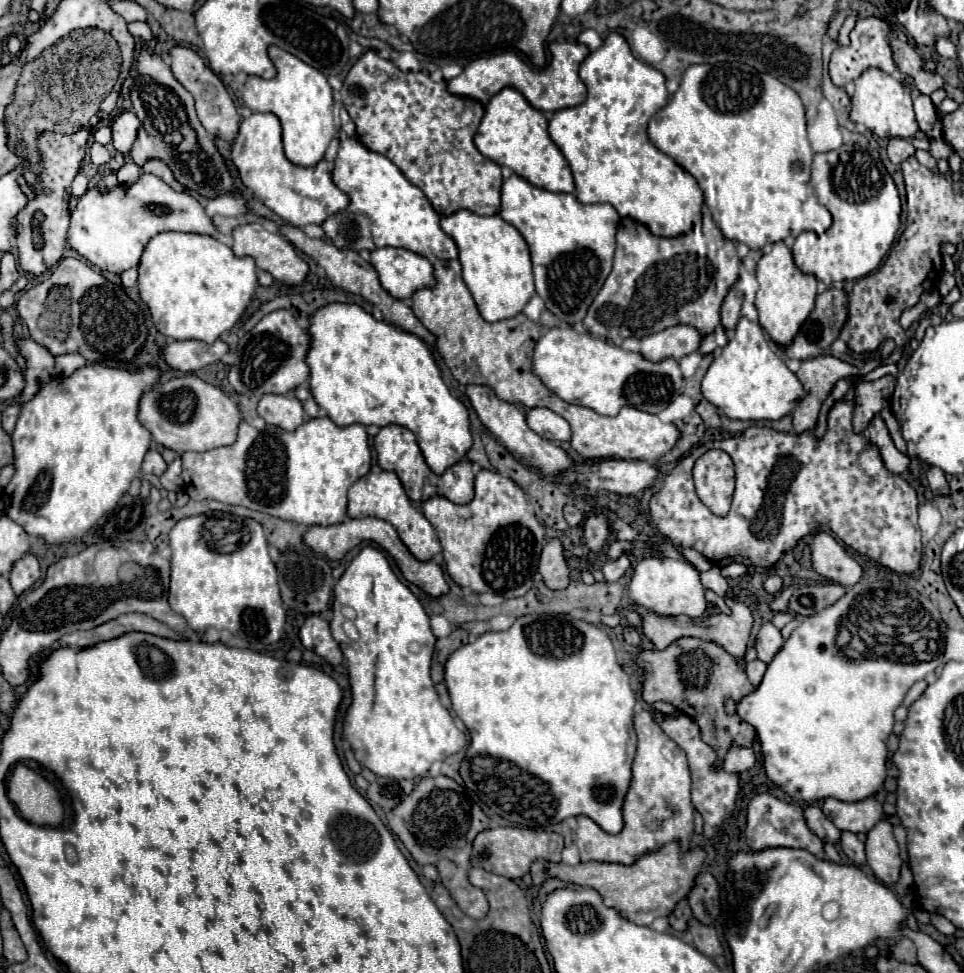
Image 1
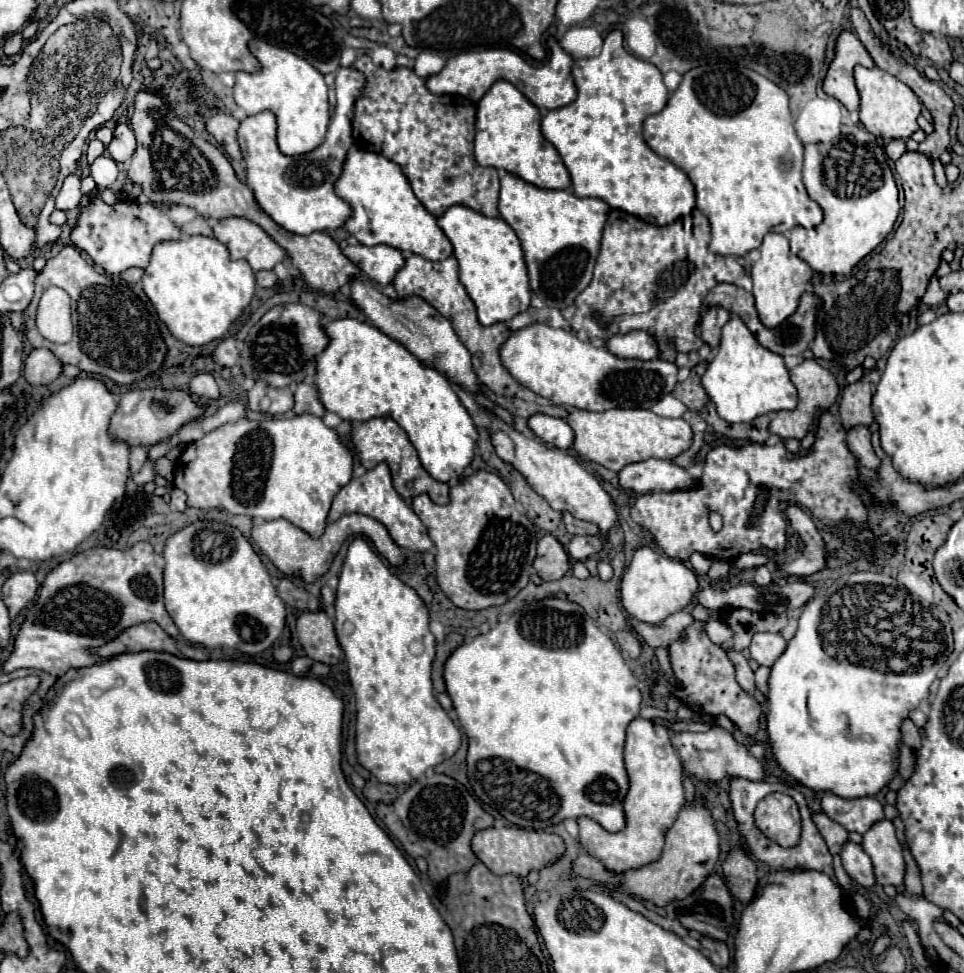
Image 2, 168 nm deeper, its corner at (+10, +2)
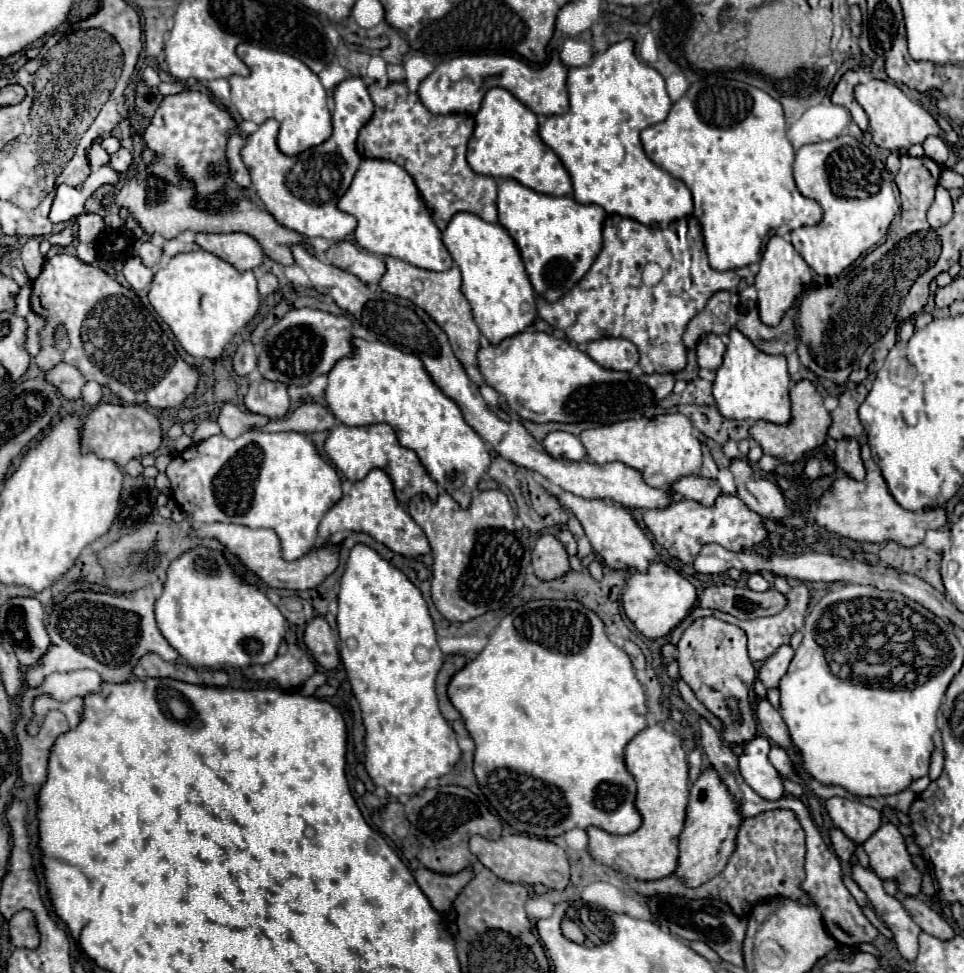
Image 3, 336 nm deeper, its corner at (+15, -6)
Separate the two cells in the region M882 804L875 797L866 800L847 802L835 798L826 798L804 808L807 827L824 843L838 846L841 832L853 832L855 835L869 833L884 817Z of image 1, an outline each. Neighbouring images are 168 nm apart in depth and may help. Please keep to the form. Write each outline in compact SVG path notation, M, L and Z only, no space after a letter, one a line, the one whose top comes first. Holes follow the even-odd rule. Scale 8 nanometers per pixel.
M875 797L866 800L847 802L835 798L826 798L820 802L823 814L841 831L855 835L869 833L884 817L882 804Z
M815 803L804 808L804 817L807 827L824 843L838 846L841 830L823 814L821 804Z

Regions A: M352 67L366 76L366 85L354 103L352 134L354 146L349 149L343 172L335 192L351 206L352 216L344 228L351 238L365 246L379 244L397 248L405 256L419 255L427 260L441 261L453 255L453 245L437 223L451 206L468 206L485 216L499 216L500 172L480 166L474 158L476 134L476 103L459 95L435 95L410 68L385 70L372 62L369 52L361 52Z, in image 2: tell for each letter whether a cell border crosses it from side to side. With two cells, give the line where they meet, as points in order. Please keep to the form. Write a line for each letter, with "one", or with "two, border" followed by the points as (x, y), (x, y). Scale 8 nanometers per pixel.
A: two, border (354, 146), (377, 151), (392, 159), (404, 173), (414, 195), (437, 218)

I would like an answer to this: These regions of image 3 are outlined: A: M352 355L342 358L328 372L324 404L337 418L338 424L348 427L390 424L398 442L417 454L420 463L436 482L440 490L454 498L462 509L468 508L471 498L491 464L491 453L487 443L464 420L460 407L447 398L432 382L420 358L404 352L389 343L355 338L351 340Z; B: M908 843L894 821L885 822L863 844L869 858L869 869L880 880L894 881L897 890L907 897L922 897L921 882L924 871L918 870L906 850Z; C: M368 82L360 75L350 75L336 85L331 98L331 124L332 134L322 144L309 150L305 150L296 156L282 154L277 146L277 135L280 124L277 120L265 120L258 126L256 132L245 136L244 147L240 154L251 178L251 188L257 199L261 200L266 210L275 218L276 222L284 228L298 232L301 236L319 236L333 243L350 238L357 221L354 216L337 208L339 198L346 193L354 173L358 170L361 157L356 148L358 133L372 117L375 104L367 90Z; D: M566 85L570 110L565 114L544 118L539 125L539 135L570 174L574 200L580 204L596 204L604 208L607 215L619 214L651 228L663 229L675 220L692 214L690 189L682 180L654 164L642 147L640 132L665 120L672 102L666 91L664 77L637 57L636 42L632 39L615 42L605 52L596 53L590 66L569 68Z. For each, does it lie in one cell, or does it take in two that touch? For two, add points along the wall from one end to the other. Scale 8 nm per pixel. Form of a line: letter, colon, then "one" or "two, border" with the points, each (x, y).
A: one
B: one
C: one
D: one

